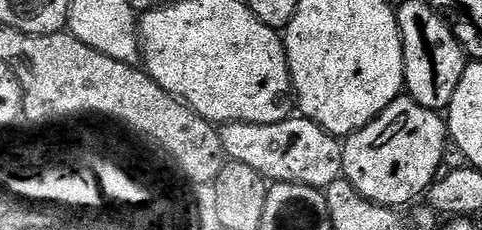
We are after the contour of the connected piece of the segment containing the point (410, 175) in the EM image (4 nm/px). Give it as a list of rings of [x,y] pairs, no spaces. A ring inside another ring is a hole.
[[[407,95],[397,97],[386,111],[373,119],[369,125],[362,127],[356,133],[351,133],[343,142],[344,172],[343,180],[349,181],[355,189],[368,201],[375,205],[401,207],[408,205],[415,197],[423,198],[432,182],[436,180],[436,172],[444,163],[444,152],[450,142],[448,126],[445,118],[435,109],[422,107]]]

